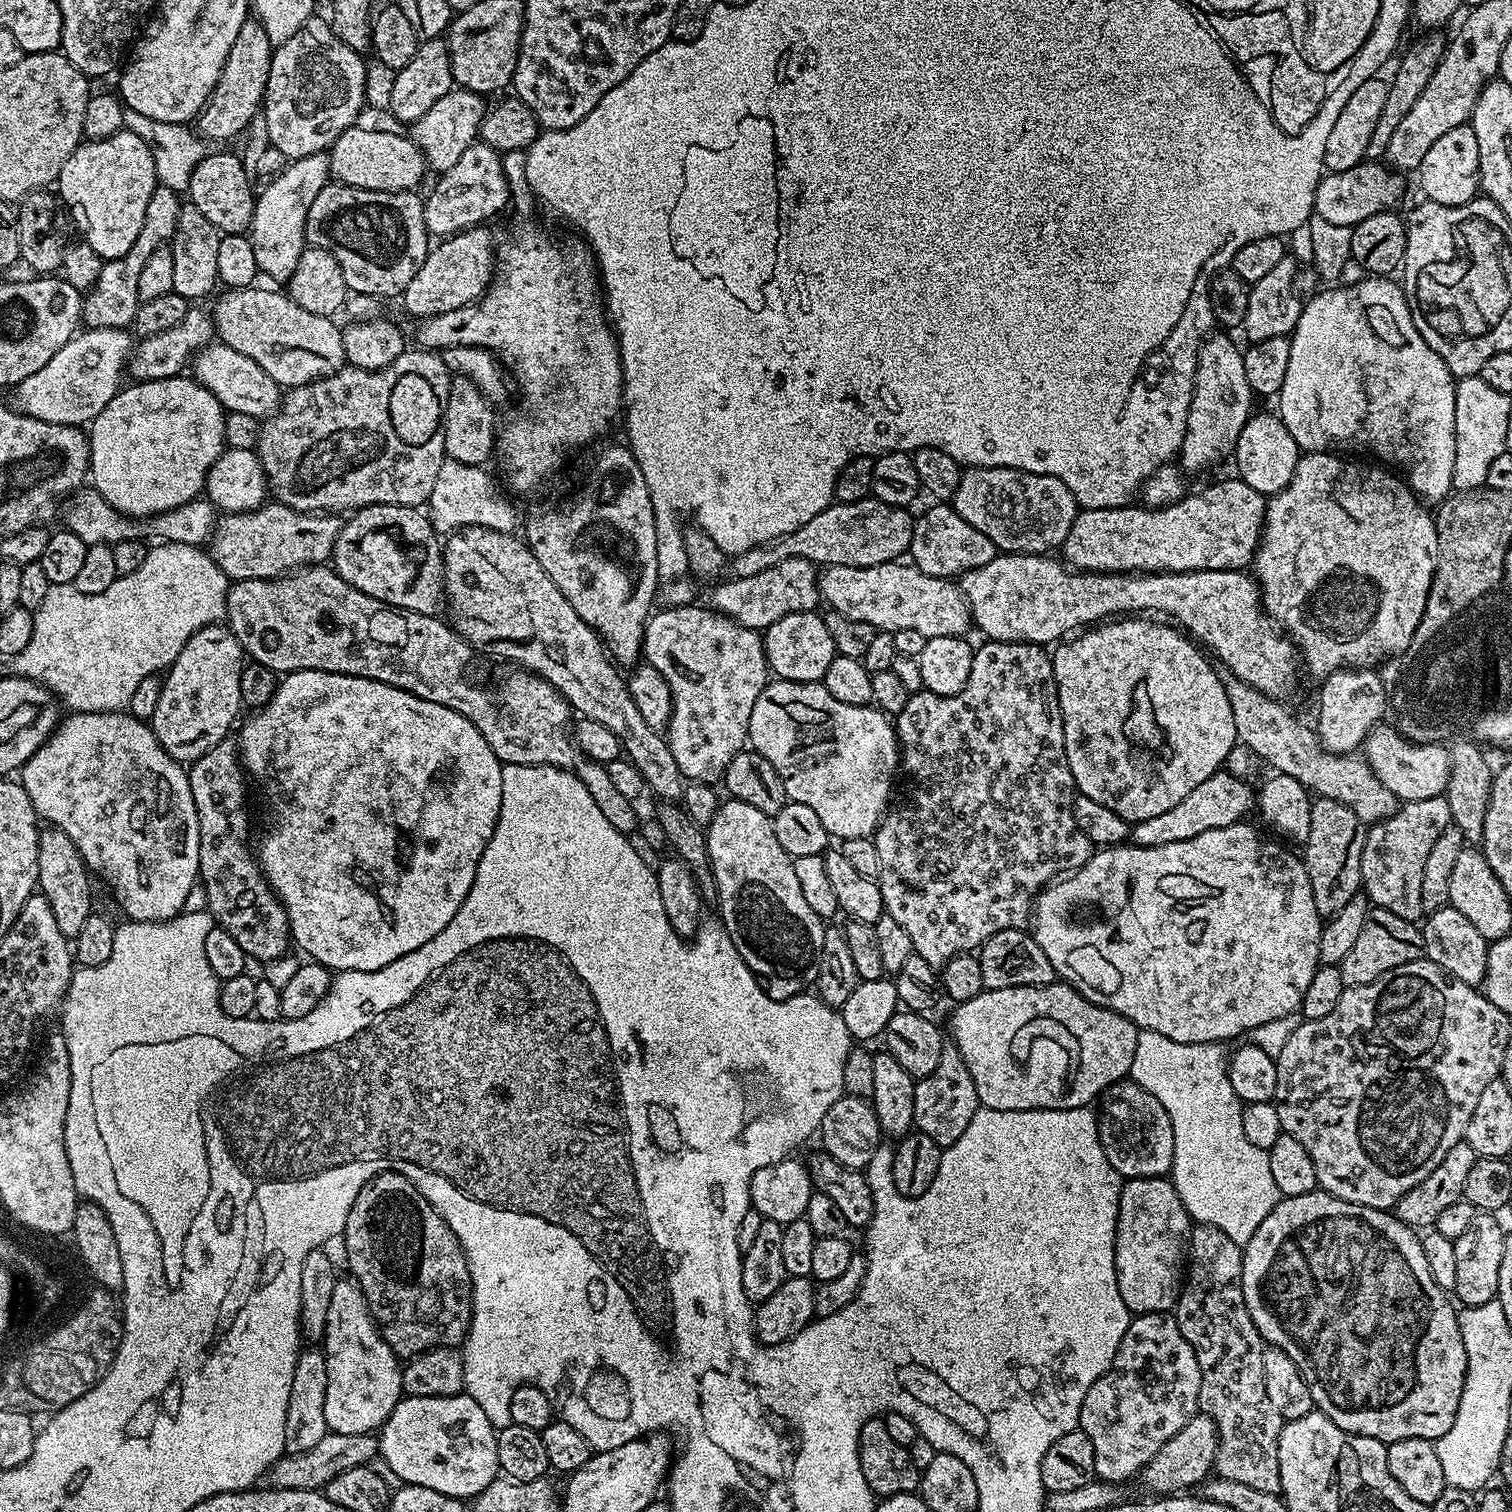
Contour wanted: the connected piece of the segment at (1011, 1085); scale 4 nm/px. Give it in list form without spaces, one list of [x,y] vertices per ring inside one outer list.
[[[1053,982],[1046,986],[1022,986],[1021,988],[990,988],[979,992],[970,1002],[955,1005],[956,1017],[952,1020],[952,1036],[958,1054],[962,1054],[962,1062],[966,1062],[966,1070],[970,1070],[970,1078],[974,1078],[974,1090],[978,1094],[981,1105],[990,1110],[1034,1110],[1035,1108],[1082,1108],[1091,1105],[1096,1095],[1105,1093],[1112,1084],[1123,1081],[1131,1073],[1134,1062],[1134,1050],[1138,1050],[1138,1034],[1136,1027],[1122,1014],[1109,1008],[1090,1002],[1081,992],[1077,992],[1069,984]]]

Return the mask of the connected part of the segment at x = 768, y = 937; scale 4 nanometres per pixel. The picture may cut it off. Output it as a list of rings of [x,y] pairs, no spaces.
[[[725,799],[718,814],[706,826],[708,857],[716,879],[716,895],[720,916],[724,919],[723,931],[732,939],[746,966],[757,976],[770,998],[789,1000],[807,993],[819,976],[820,951],[826,929],[825,921],[810,910],[802,894],[802,886],[794,875],[793,857],[782,850],[774,835],[772,817],[762,814],[750,802]]]

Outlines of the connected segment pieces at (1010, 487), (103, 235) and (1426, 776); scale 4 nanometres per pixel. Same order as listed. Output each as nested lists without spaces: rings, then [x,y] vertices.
[[[968,466],[960,473],[950,506],[966,518],[974,530],[982,530],[1004,554],[1039,556],[1059,549],[1074,522],[1078,505],[1074,494],[1053,476],[1026,472],[1022,468],[978,468]]]
[[[122,130],[110,138],[81,142],[66,158],[58,181],[58,196],[72,207],[70,216],[88,228],[83,239],[101,260],[117,260],[134,246],[146,218],[146,202],[158,187],[154,158],[137,134]]]
[[[1384,727],[1373,728],[1362,745],[1363,759],[1374,770],[1382,786],[1393,792],[1400,802],[1445,795],[1450,778],[1450,762],[1445,745],[1412,744],[1406,738],[1402,738],[1402,734],[1397,732],[1395,727]]]

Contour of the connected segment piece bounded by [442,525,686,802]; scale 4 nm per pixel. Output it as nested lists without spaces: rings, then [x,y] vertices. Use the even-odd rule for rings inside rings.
[[[470,525],[460,528],[443,541],[444,554],[444,595],[446,608],[452,611],[450,623],[456,632],[471,644],[477,653],[489,652],[492,656],[505,656],[513,660],[513,665],[523,666],[527,671],[541,676],[554,685],[568,702],[573,713],[583,719],[600,722],[602,726],[617,736],[622,752],[631,764],[641,772],[647,791],[653,792],[664,802],[676,802],[684,795],[686,783],[683,774],[670,754],[667,739],[661,733],[650,730],[638,710],[638,706],[628,693],[625,679],[615,672],[613,661],[606,655],[602,641],[594,629],[574,611],[574,606],[562,598],[562,590],[550,582],[550,574],[542,570],[542,562],[534,558],[532,549],[519,535],[511,532],[499,532]]]

